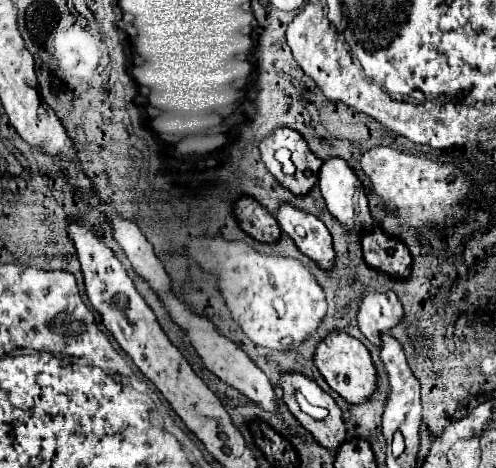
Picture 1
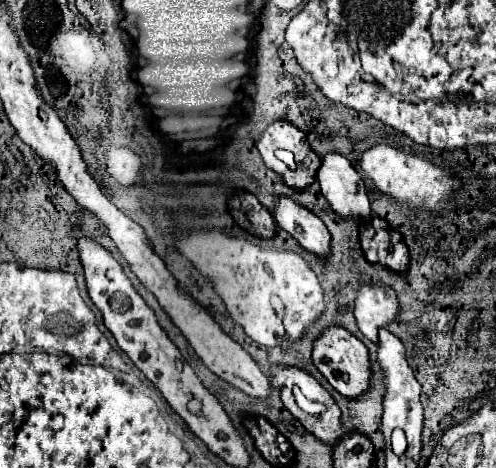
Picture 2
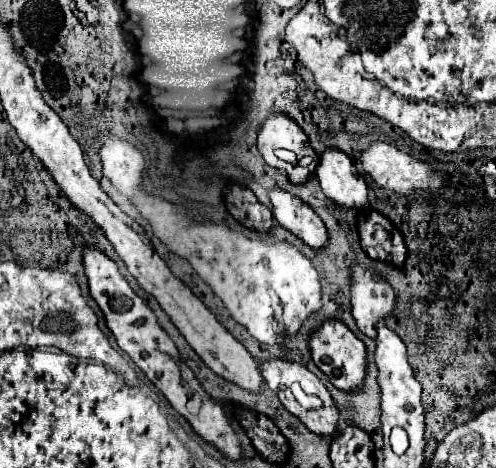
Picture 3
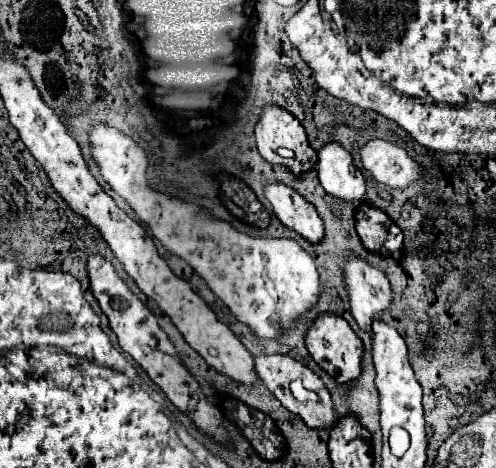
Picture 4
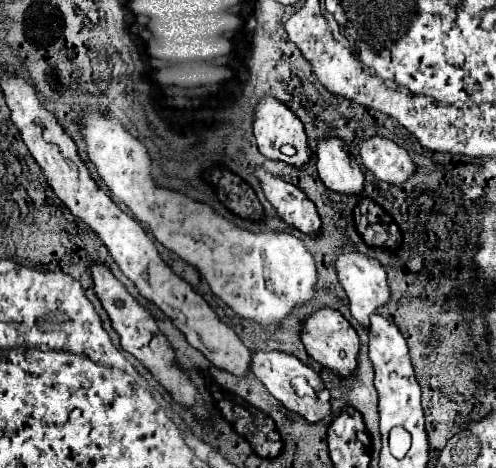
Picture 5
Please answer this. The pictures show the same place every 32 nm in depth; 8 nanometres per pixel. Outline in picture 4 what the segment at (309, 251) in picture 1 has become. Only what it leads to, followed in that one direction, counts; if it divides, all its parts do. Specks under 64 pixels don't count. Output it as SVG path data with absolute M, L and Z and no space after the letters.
M284 184L266 186L266 198L274 208L274 216L290 230L300 234L310 244L320 244L324 240L324 224L310 202Z

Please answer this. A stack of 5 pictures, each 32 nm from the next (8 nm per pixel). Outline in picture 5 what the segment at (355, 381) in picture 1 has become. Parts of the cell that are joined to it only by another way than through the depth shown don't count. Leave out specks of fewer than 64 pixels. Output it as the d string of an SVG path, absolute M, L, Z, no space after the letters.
M318 310L316 314L312 314L302 330L302 342L306 346L306 352L324 368L328 368L330 372L338 374L340 378L348 378L352 376L352 372L356 372L356 364L358 364L358 354L360 354L360 338L356 334L356 330L350 326L350 322L338 312L338 310Z

